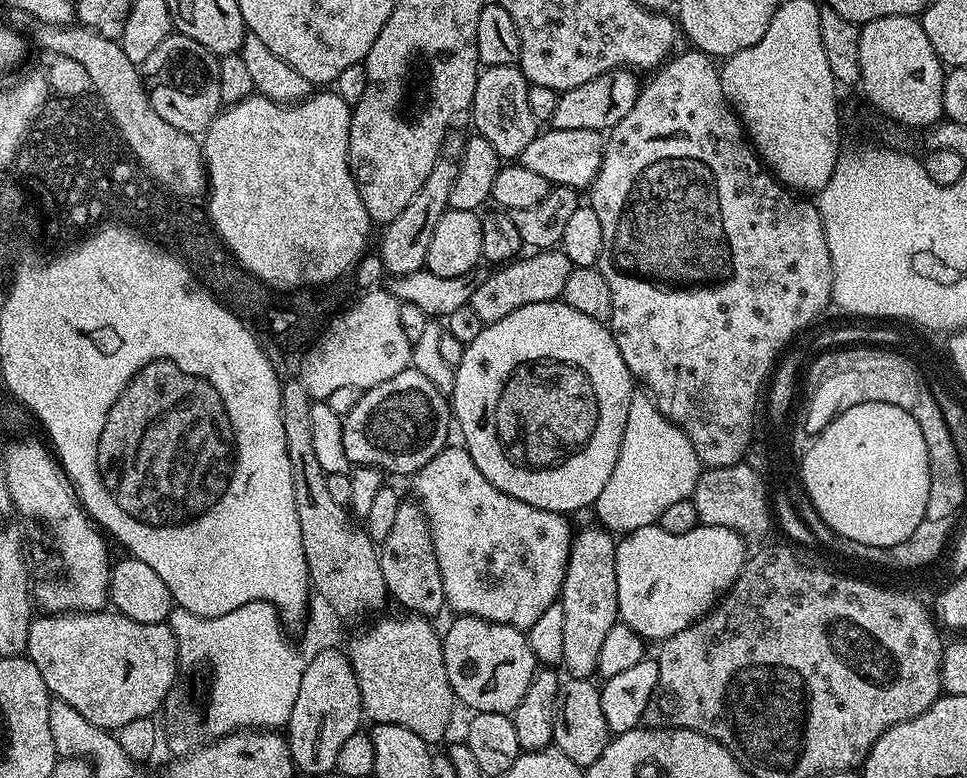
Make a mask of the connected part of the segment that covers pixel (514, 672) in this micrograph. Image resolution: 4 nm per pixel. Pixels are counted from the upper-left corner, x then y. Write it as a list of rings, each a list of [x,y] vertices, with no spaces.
[[[457,615],[456,621],[445,631],[442,636],[444,646],[444,665],[446,666],[446,678],[452,687],[452,695],[460,700],[466,707],[477,712],[503,712],[511,714],[518,702],[526,694],[533,676],[538,671],[536,655],[530,650],[527,635],[521,629],[509,624],[499,624],[493,620],[484,620],[480,616]]]

